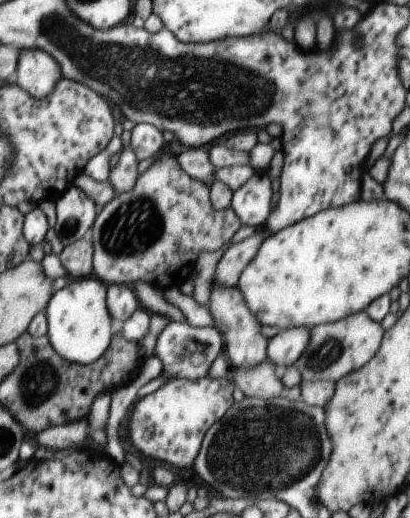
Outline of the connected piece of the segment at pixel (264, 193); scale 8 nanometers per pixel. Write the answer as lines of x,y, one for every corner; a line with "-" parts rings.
254,172
240,189
231,192
230,208
244,225
258,230
271,213
271,197
266,173

